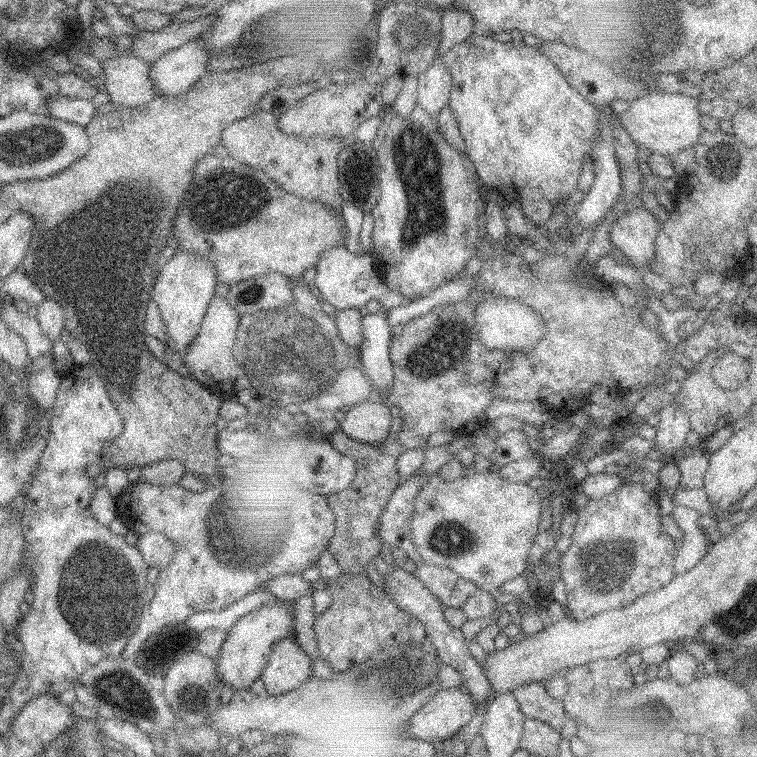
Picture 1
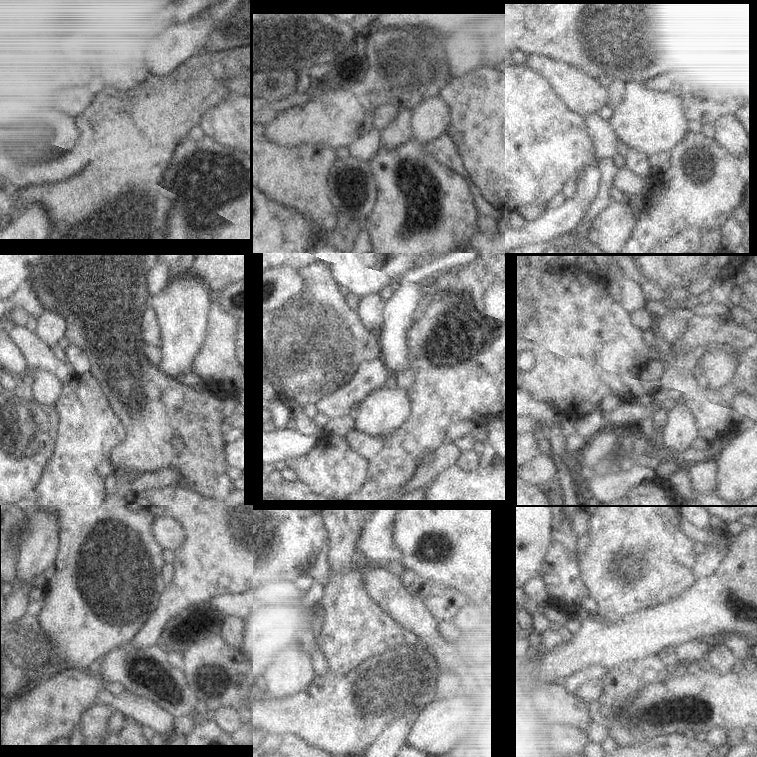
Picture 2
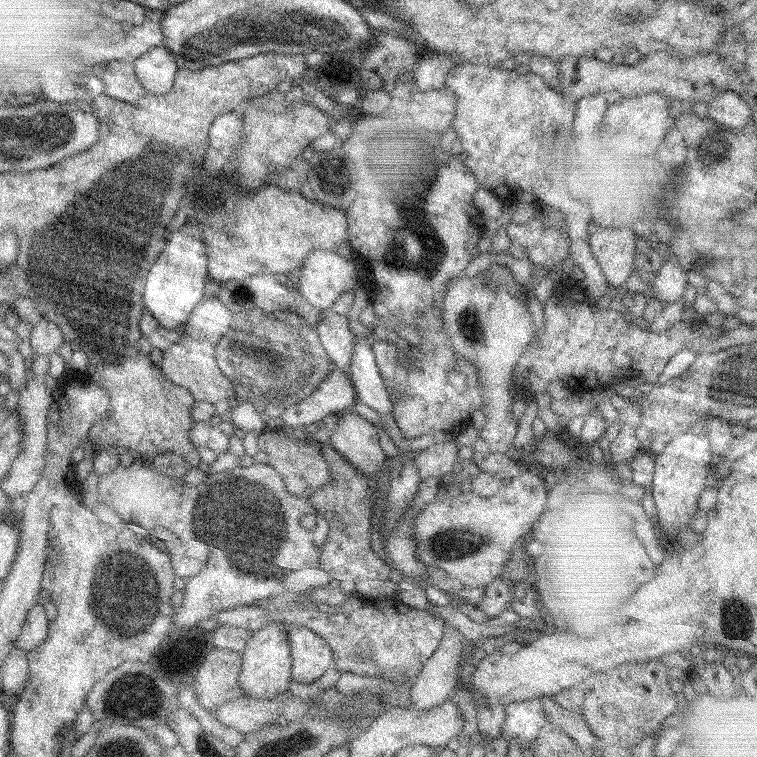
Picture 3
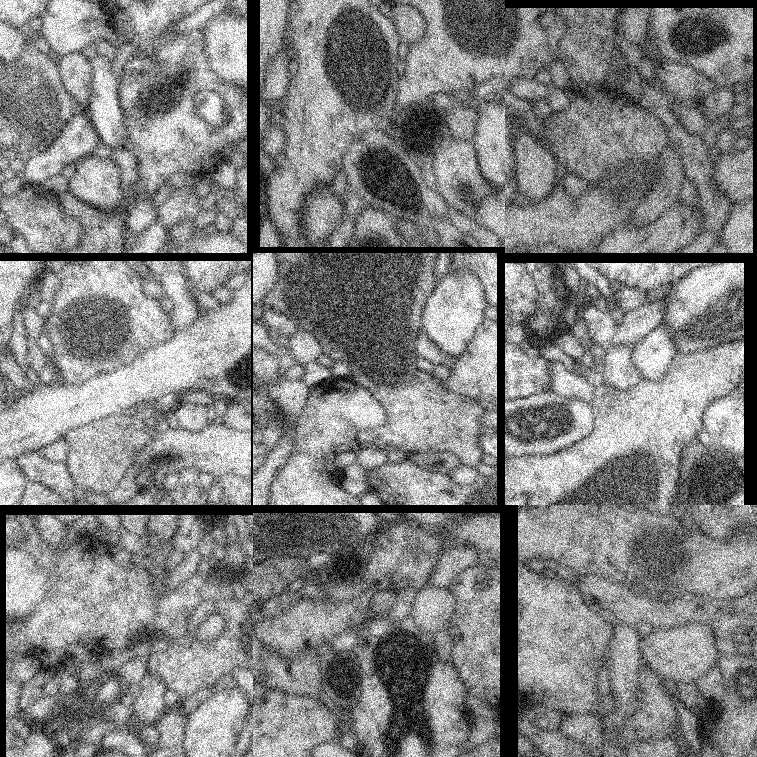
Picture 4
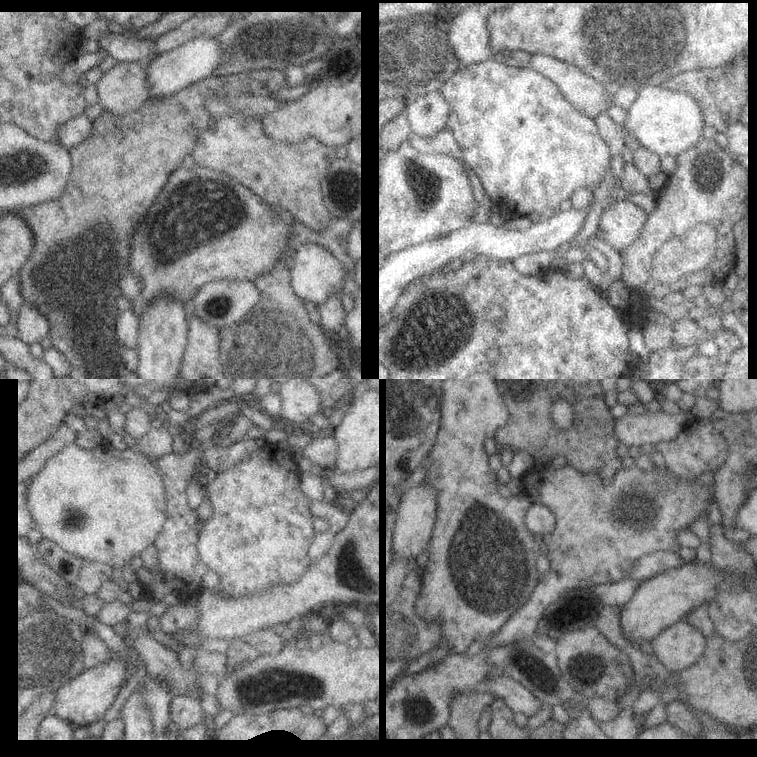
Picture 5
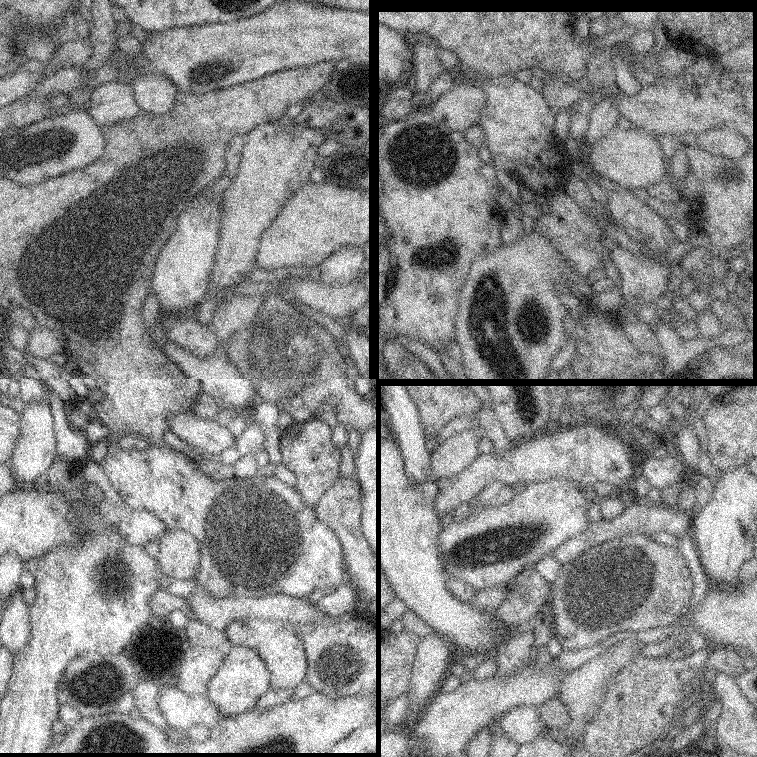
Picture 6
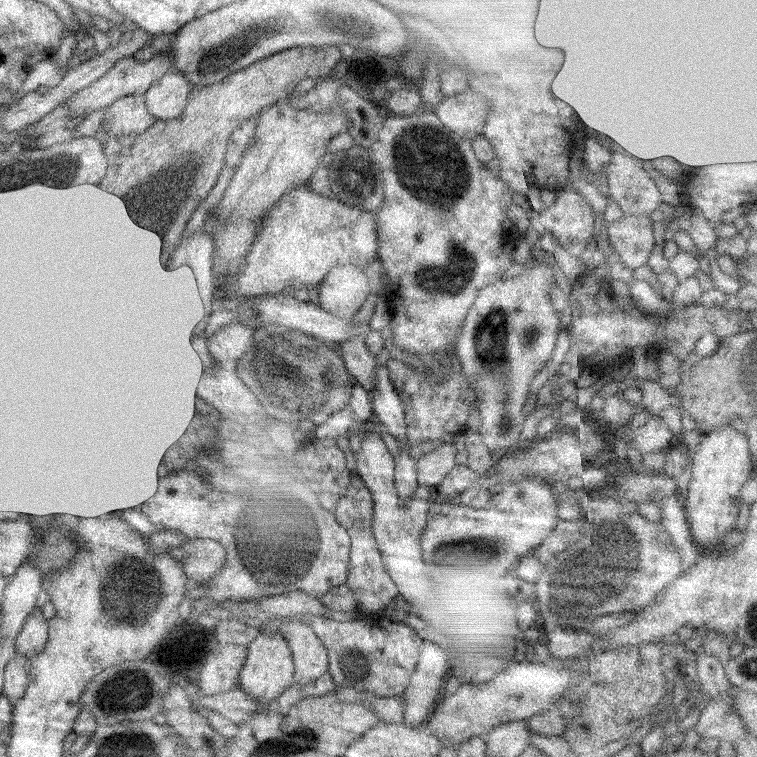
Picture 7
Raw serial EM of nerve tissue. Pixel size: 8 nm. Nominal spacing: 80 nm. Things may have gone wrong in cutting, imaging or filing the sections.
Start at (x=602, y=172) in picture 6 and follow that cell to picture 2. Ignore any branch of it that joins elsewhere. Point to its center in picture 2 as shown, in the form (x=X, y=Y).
(x=650, y=121)

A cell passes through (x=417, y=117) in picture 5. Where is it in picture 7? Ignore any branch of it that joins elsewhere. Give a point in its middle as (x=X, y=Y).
(x=463, y=115)

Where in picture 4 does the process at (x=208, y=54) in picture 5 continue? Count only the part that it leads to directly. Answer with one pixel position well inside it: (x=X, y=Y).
(x=652, y=356)

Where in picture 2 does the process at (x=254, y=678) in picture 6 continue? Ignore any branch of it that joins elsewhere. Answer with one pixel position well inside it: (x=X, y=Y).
(x=253, y=644)

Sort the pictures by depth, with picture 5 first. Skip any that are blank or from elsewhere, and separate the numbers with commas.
5, 2, 1, 4, 3, 7, 6

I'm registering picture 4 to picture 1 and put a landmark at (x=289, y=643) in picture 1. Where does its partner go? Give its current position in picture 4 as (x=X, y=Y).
(x=531, y=145)

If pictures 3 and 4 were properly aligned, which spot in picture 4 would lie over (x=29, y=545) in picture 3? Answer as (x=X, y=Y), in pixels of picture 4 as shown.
(x=273, y=9)

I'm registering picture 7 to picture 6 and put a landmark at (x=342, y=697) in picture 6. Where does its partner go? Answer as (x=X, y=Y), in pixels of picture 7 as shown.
(x=359, y=697)

